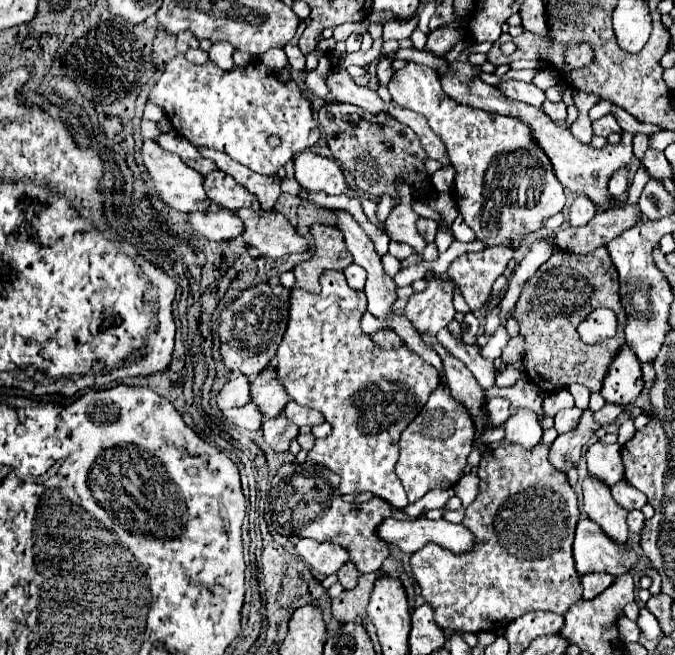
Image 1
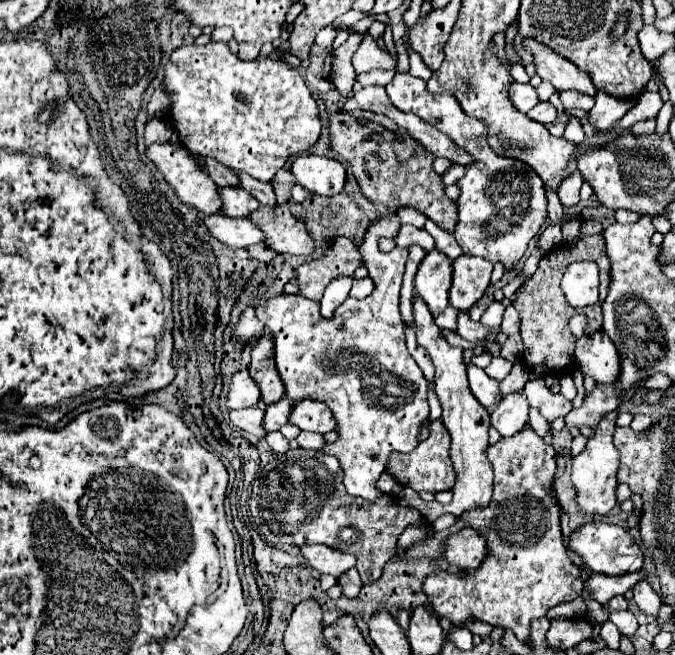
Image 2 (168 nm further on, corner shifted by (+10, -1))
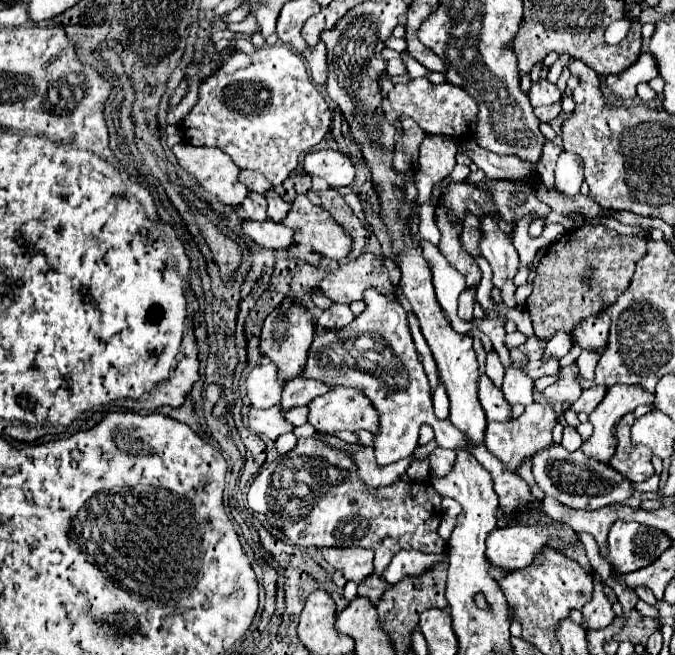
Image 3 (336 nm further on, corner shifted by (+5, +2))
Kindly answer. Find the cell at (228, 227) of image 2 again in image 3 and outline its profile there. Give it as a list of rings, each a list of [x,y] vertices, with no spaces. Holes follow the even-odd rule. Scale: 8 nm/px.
[[[245,220],[241,224],[241,230],[255,244],[259,244],[263,248],[271,248],[271,250],[287,250],[295,242],[293,240],[295,230],[291,230],[291,228],[283,226],[283,224],[275,224],[271,220],[265,220],[265,222],[249,222],[249,220]]]

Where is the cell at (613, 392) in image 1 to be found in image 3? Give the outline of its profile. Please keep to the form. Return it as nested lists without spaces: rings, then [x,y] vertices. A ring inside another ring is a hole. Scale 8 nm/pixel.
[[[599,312],[581,320],[571,332],[571,338],[585,350],[603,352],[603,344],[607,344],[609,338],[609,316],[605,312]]]

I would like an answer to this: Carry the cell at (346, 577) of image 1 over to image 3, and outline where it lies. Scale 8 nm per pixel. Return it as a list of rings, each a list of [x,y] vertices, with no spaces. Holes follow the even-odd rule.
[[[371,574],[371,576],[365,580],[365,584],[359,584],[359,594],[361,594],[361,596],[367,596],[367,598],[377,606],[379,600],[381,600],[381,596],[383,596],[383,592],[387,592],[389,588],[391,588],[391,584],[387,584],[381,576]]]

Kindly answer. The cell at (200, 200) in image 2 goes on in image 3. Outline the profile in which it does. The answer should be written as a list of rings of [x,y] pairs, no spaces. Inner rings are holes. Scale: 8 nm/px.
[[[177,144],[173,152],[183,170],[199,180],[211,194],[215,194],[223,204],[239,206],[249,190],[239,180],[239,168],[219,148],[199,148],[193,144]]]

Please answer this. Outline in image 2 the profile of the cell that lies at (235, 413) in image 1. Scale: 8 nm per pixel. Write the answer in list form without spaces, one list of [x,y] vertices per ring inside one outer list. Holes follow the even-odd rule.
[[[258,405],[254,407],[248,407],[248,409],[238,409],[238,411],[228,411],[228,419],[234,427],[250,433],[250,435],[260,435],[264,437],[266,431],[262,427],[262,415],[264,415],[264,409],[260,409]]]

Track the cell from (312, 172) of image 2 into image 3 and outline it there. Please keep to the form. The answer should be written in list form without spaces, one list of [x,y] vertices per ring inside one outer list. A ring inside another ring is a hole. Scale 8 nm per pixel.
[[[313,150],[305,156],[305,172],[329,182],[331,188],[349,186],[355,178],[355,166],[341,150]]]

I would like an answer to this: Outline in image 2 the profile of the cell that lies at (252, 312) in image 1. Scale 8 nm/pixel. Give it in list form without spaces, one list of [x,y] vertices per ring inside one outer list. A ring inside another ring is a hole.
[[[246,307],[240,313],[240,319],[236,323],[236,327],[232,329],[232,337],[242,343],[248,345],[250,341],[258,341],[264,335],[264,323],[260,323],[260,319],[256,317],[256,309],[254,307]]]

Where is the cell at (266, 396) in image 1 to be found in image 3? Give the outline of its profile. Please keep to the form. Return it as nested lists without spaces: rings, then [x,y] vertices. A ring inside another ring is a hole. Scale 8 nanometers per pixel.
[[[283,302],[281,306],[273,308],[271,314],[265,318],[261,330],[261,354],[271,358],[279,368],[279,380],[287,382],[301,374],[307,362],[307,350],[315,336],[315,318],[307,310],[307,306],[299,302]]]

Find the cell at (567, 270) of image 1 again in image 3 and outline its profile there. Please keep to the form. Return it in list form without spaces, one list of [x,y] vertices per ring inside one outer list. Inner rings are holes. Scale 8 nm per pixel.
[[[585,224],[565,232],[541,258],[533,280],[533,294],[527,298],[535,336],[547,342],[555,332],[571,332],[579,320],[607,310],[609,304],[629,286],[635,264],[645,256],[645,252],[647,244],[643,238],[621,236],[601,224]]]

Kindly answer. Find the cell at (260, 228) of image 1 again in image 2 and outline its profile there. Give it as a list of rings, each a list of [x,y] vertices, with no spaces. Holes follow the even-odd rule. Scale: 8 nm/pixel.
[[[260,205],[248,215],[248,221],[264,233],[266,247],[280,255],[310,255],[314,249],[306,225],[296,219],[286,205]]]

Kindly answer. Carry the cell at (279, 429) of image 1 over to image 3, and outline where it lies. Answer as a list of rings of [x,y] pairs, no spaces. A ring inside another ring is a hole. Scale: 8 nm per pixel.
[[[295,378],[291,380],[289,384],[285,384],[283,388],[283,396],[281,396],[281,408],[283,410],[289,410],[293,406],[305,406],[309,404],[313,398],[329,392],[331,386],[319,382],[319,380],[313,380],[313,378]]]

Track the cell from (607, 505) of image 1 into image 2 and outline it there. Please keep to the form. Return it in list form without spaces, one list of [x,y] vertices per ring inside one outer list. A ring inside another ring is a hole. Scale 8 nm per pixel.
[[[612,411],[610,415],[604,415],[602,423],[594,429],[596,435],[588,439],[586,451],[580,455],[572,457],[572,485],[576,489],[576,503],[580,511],[592,515],[592,517],[602,517],[608,515],[616,507],[616,469],[618,469],[618,451],[612,445],[612,435],[616,429],[616,417],[618,413]]]

